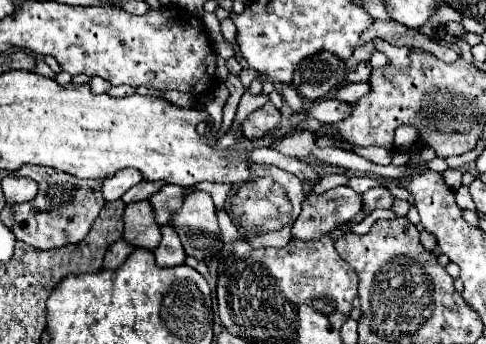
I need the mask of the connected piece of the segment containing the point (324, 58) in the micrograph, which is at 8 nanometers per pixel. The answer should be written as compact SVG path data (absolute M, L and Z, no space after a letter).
M372 39L362 47L354 49L350 59L346 61L338 61L334 53L316 53L316 57L306 57L306 61L298 63L294 69L294 89L310 101L328 95L334 87L340 87L346 71L354 69L358 61L370 59L370 55L376 52L374 43L377 40Z

